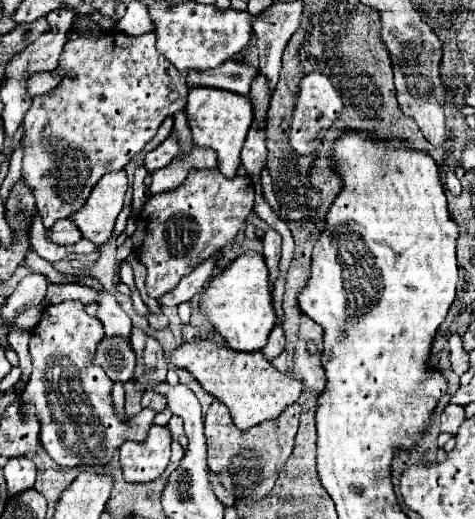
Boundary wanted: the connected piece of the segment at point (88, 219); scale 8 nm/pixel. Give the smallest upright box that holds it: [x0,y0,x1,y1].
[70,170,128,244]

